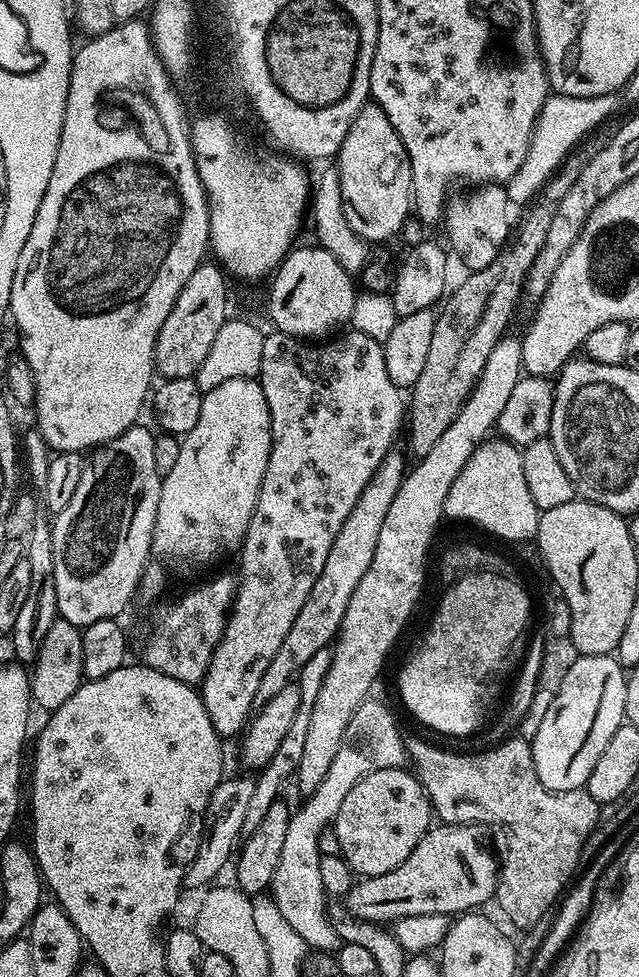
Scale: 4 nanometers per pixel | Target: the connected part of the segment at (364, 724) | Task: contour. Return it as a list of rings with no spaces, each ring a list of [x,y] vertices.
[[[375,698],[364,700],[362,706],[354,710],[350,726],[346,726],[346,734],[342,734],[342,746],[338,746],[338,754],[326,778],[322,778],[314,794],[299,801],[300,809],[292,812],[282,845],[282,858],[278,862],[278,870],[274,870],[270,895],[282,913],[282,918],[294,926],[294,931],[306,941],[309,949],[316,951],[317,948],[320,952],[335,954],[339,952],[342,943],[325,912],[326,893],[319,866],[319,835],[335,821],[338,810],[342,810],[346,794],[350,794],[350,790],[362,778],[366,778],[366,774],[374,774],[374,770],[404,768],[408,763],[406,736],[400,733],[391,710],[379,704]]]

